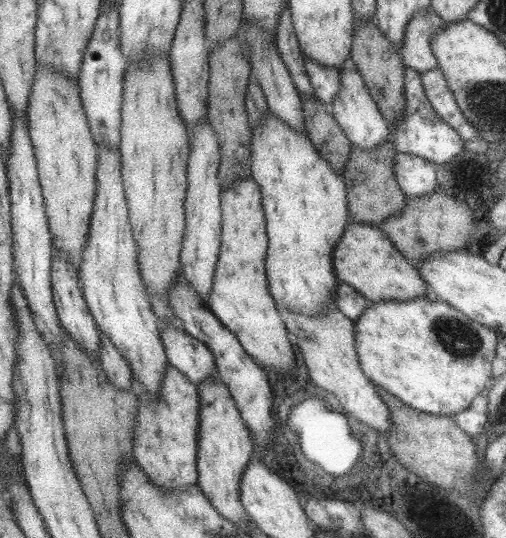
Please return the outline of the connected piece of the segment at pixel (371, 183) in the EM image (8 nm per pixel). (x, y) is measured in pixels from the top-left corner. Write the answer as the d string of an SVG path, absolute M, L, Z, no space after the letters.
M390 141L381 142L375 148L363 152L351 144L351 152L347 156L345 168L341 172L341 178L345 184L347 195L347 210L350 220L355 223L378 226L389 216L395 216L397 212L403 210L405 205L404 192L399 189L395 175L393 175L393 156L396 150Z

